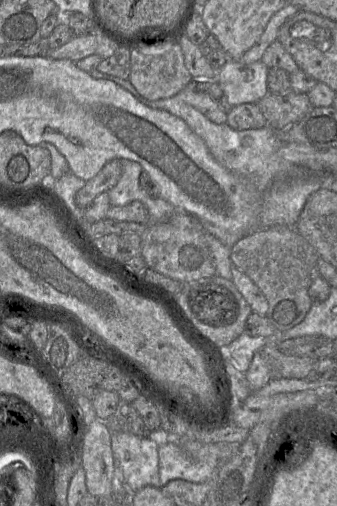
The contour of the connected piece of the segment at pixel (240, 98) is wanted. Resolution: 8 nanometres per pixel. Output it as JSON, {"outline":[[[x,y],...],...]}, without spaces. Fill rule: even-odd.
{"outline":[[[228,59],[217,71],[217,82],[224,92],[226,106],[257,103],[269,91],[267,87],[268,67],[260,60],[245,64]]]}

